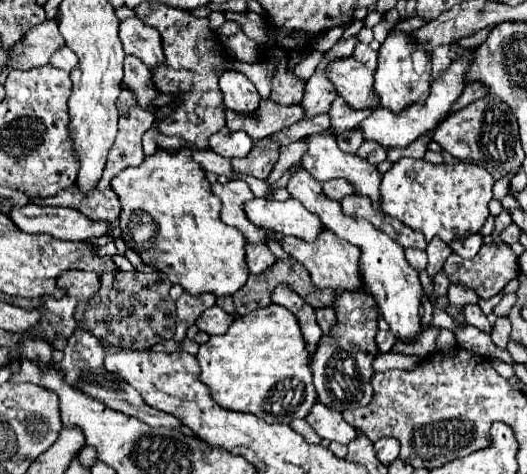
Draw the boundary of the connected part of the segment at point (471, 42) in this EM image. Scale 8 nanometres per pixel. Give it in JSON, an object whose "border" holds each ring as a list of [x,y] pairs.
{"border":[[[491,24],[490,26],[483,28],[472,36],[458,40],[456,43],[460,44],[460,46],[463,48],[475,48],[476,46],[482,44],[482,42],[485,42],[490,30],[492,30],[492,28],[494,28],[496,25],[497,24]]]}

